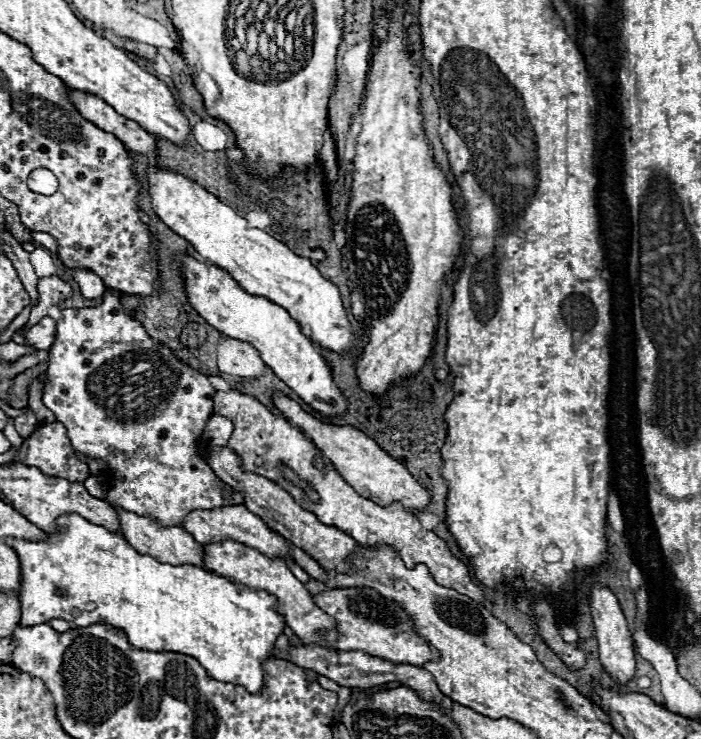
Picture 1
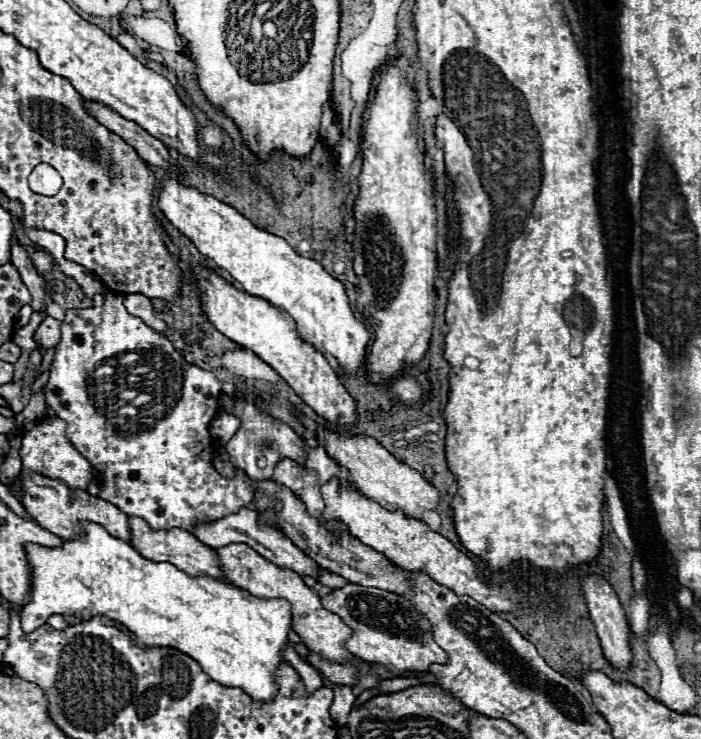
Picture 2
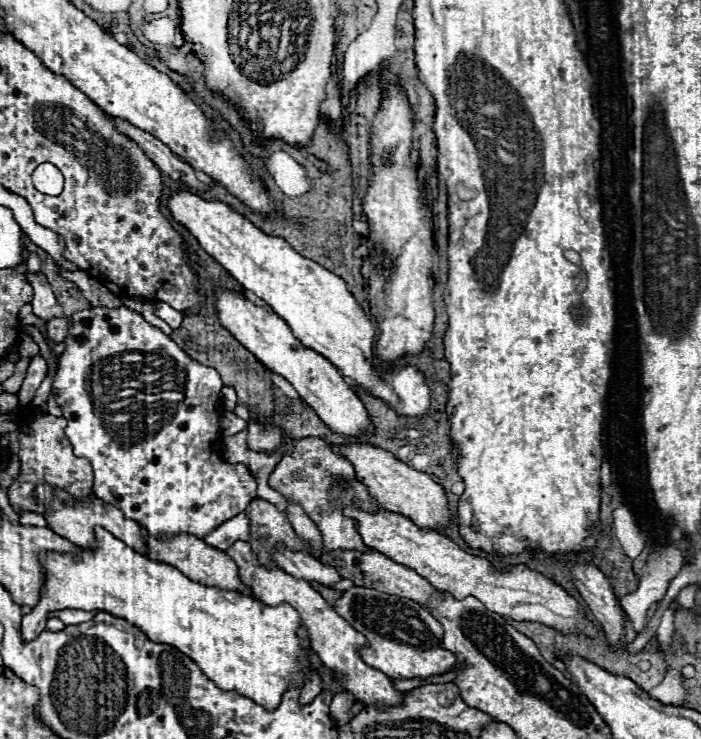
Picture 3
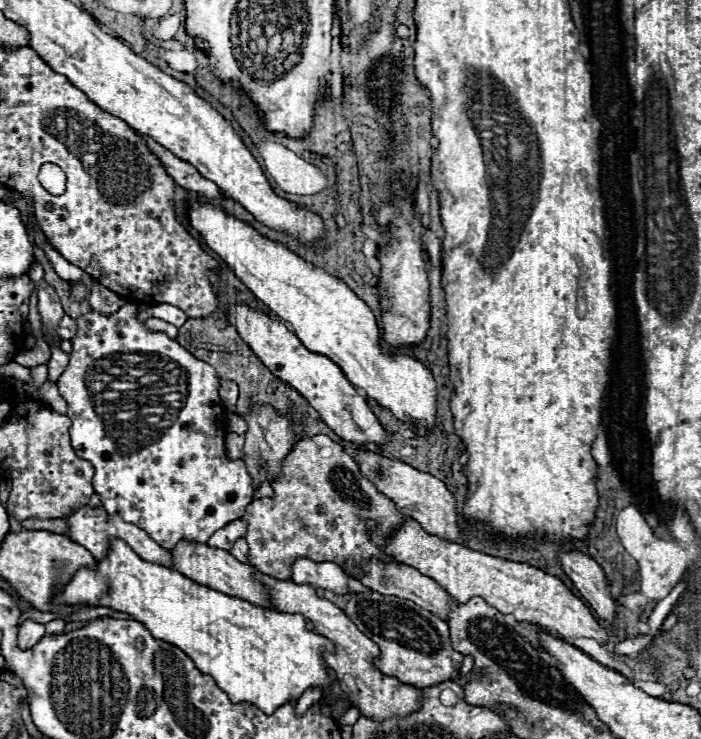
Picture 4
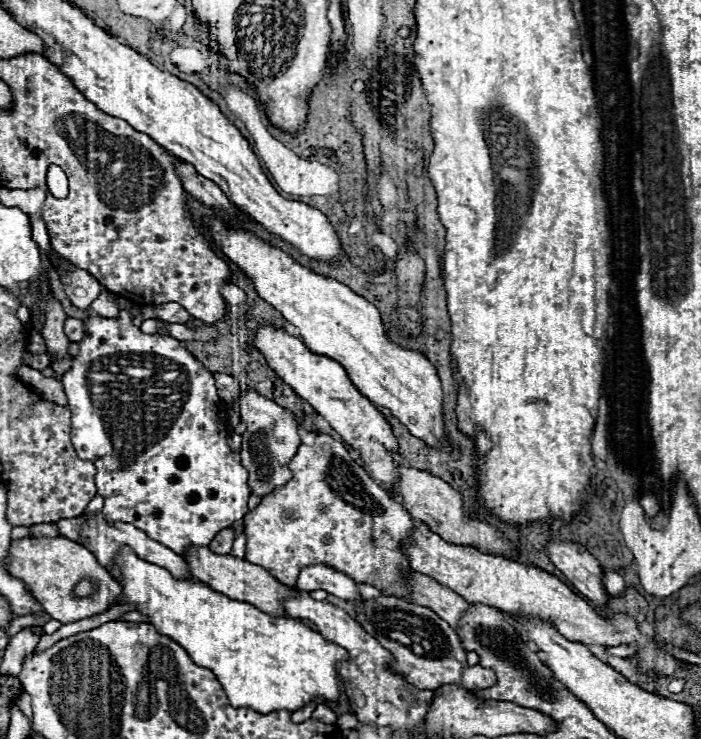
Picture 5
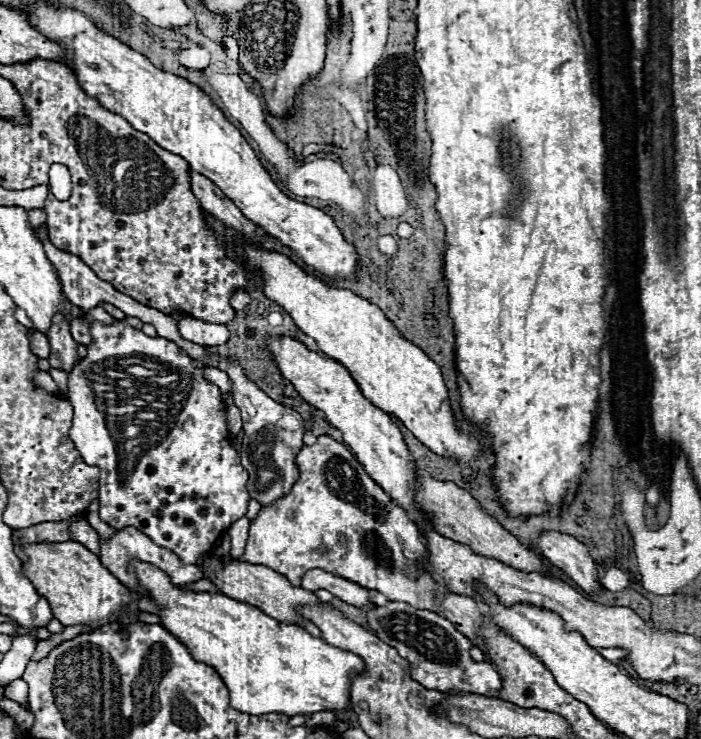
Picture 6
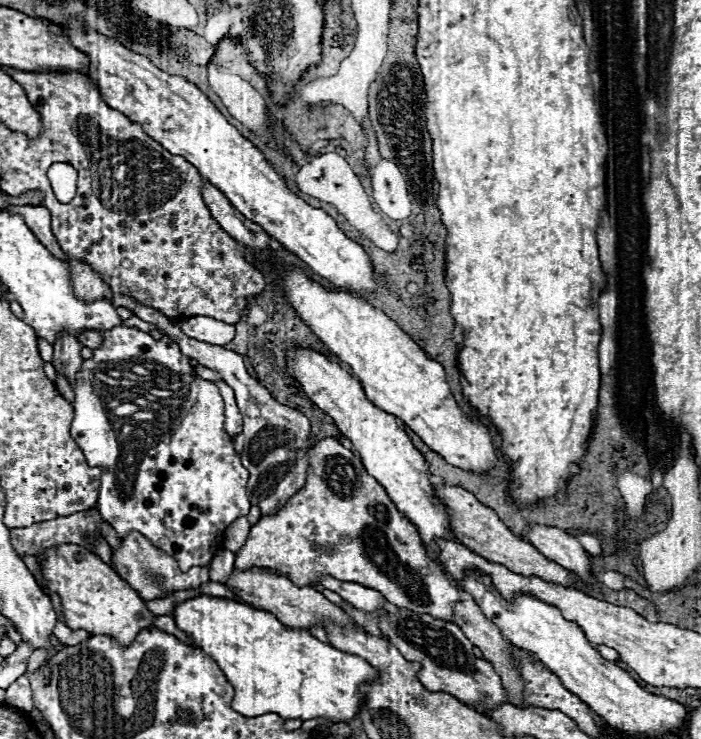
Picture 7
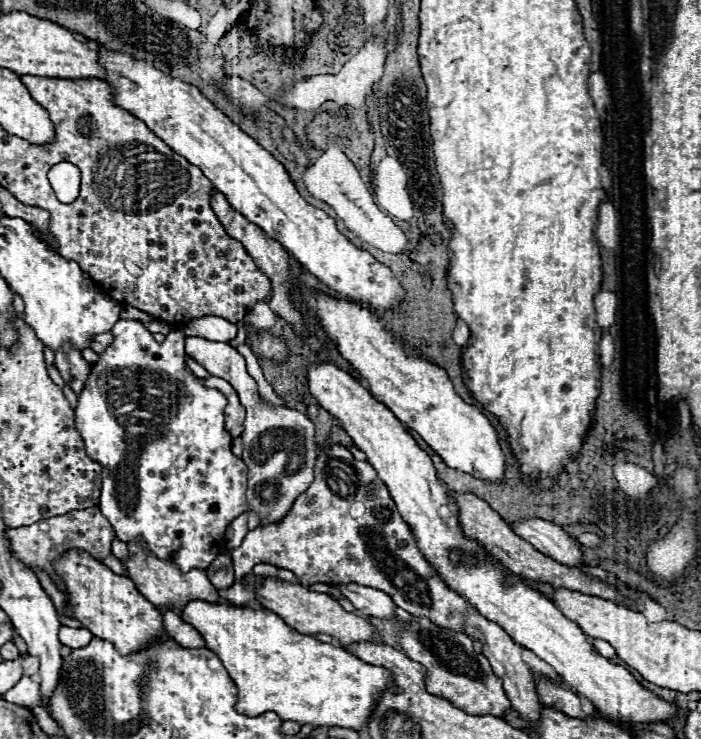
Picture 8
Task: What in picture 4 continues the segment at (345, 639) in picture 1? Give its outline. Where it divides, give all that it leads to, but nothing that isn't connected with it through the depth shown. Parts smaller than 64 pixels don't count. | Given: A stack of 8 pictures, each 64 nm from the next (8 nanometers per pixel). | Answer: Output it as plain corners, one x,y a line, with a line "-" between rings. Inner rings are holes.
352,592
344,614
358,626
360,632
378,644
380,656
374,660
374,666
382,674
394,676
404,684
428,688
450,680
462,666
464,656
450,646
448,624
432,612
418,608
418,604
410,600
398,600
396,596
382,596
378,592

